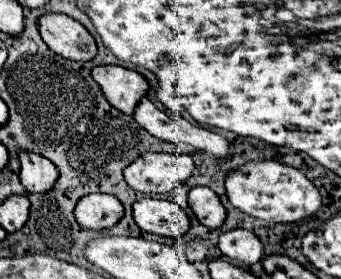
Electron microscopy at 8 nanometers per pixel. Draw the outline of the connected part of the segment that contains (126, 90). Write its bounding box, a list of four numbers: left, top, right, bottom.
[91,65,149,115]

